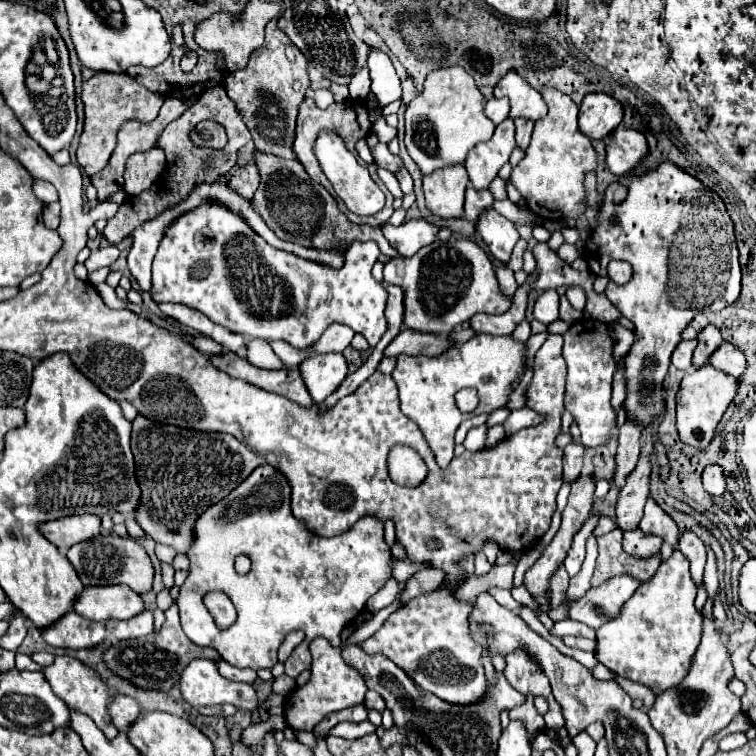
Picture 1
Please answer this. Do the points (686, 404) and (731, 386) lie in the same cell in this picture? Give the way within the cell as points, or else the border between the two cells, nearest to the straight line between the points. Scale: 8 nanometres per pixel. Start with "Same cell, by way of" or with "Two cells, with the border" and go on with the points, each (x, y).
Same cell, by way of (694, 399)

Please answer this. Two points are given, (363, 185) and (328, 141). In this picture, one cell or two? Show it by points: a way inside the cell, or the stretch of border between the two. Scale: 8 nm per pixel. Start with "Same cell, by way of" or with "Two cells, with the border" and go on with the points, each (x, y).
Same cell, by way of (350, 175), (341, 163)

